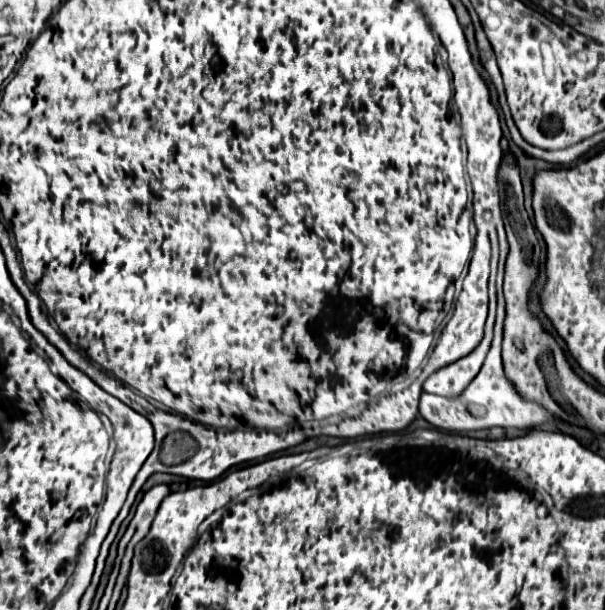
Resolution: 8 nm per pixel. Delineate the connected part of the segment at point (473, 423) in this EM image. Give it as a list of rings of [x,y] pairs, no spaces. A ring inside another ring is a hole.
[[[499,300],[499,312],[497,312],[497,322],[495,322],[495,338],[493,338],[491,350],[489,350],[487,360],[483,364],[483,372],[469,384],[469,392],[467,392],[467,432],[493,428],[493,426],[533,430],[539,424],[555,420],[555,416],[547,408],[543,408],[539,402],[527,400],[525,396],[519,396],[519,392],[515,392],[515,386],[511,384],[511,380],[507,380],[507,376],[503,372],[503,360],[501,360],[503,320],[505,320],[505,302]]]

